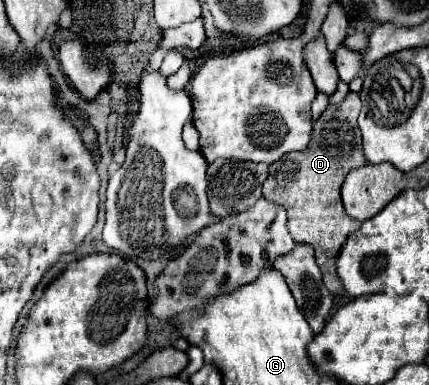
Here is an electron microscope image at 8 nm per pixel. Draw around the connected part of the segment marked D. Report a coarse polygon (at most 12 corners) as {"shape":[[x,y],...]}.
{"shape":[[358,93],[328,105],[310,145],[270,165],[266,201],[316,251],[324,285],[360,227],[340,199],[366,165]]}

